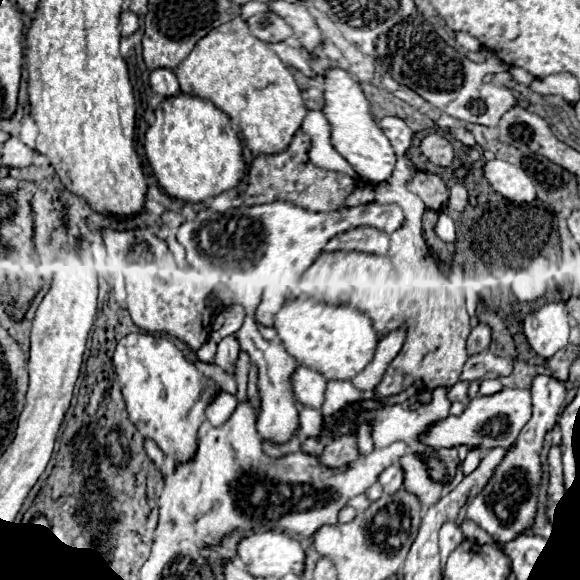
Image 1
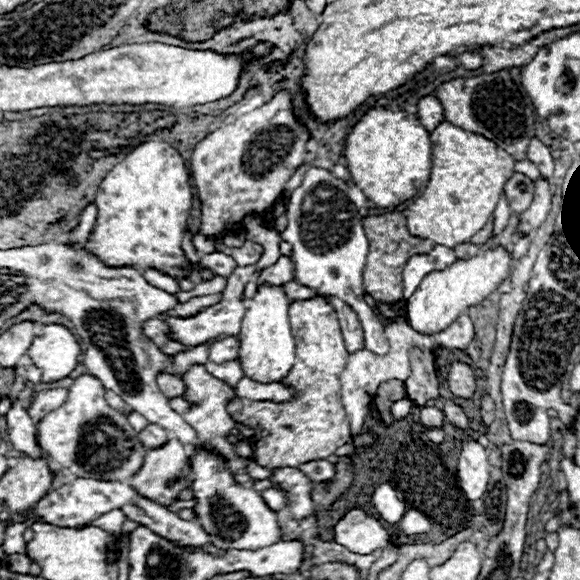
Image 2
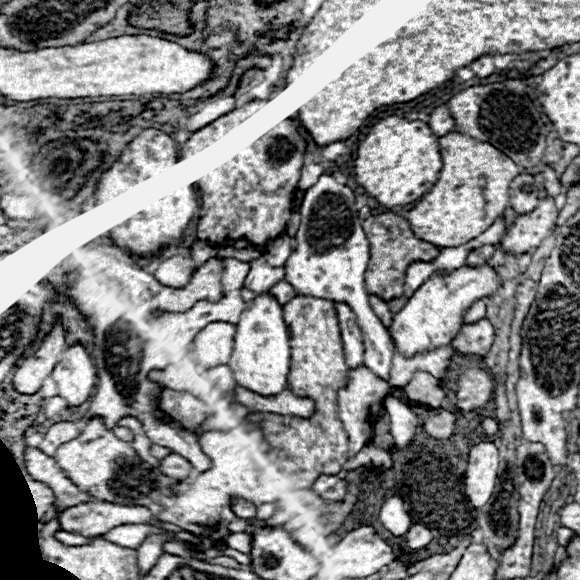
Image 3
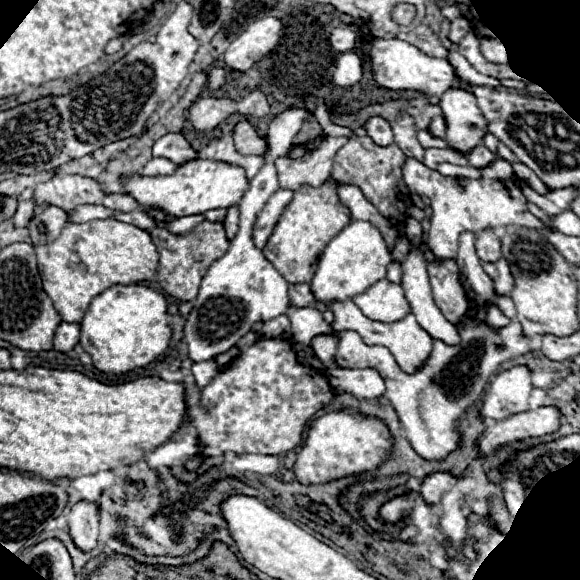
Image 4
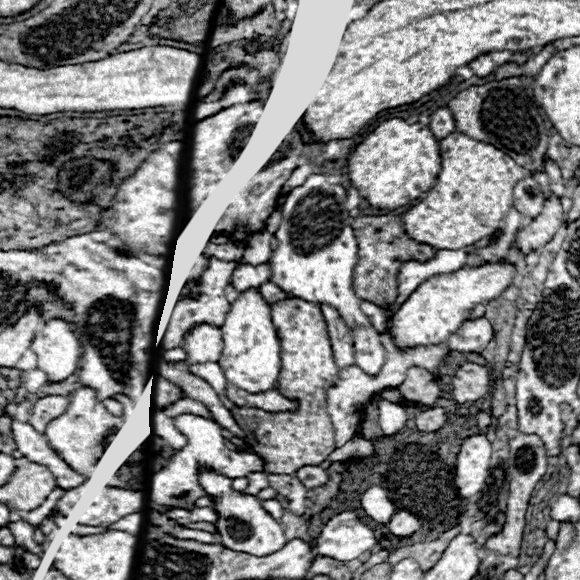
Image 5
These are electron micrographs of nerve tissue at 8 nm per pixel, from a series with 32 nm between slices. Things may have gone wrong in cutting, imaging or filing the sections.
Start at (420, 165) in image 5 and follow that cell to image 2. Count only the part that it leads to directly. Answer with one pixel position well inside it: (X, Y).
(389, 155)

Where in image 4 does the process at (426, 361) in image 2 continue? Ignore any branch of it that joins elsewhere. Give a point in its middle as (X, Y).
(248, 140)

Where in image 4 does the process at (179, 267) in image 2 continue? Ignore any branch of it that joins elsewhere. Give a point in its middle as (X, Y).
(336, 443)

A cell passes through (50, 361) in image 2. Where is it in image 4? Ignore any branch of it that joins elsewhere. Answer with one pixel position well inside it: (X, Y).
(510, 391)

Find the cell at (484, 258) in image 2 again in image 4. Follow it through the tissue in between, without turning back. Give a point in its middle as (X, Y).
(196, 186)

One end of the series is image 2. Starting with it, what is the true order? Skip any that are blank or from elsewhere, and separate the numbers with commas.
2, 1, 5, 3, 4

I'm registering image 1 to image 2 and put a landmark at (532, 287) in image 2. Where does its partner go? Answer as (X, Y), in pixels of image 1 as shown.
(370, 52)

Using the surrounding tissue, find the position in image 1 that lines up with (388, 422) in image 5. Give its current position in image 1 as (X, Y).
(447, 234)

